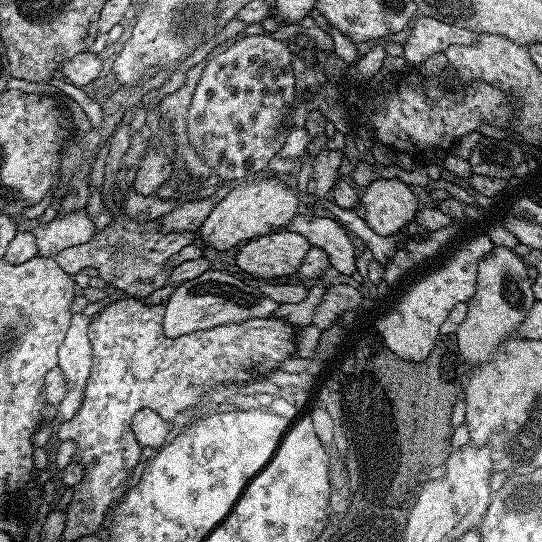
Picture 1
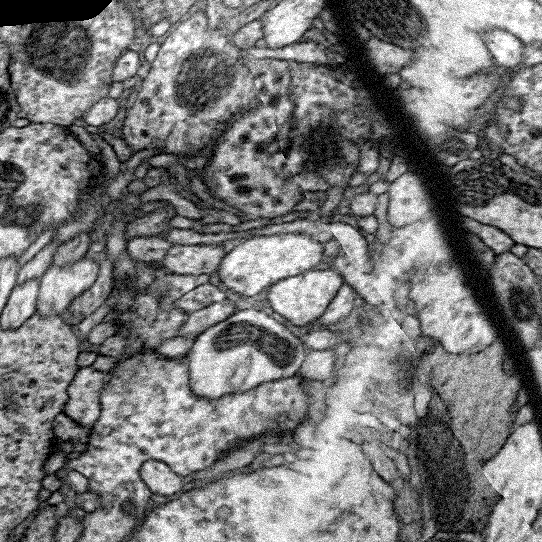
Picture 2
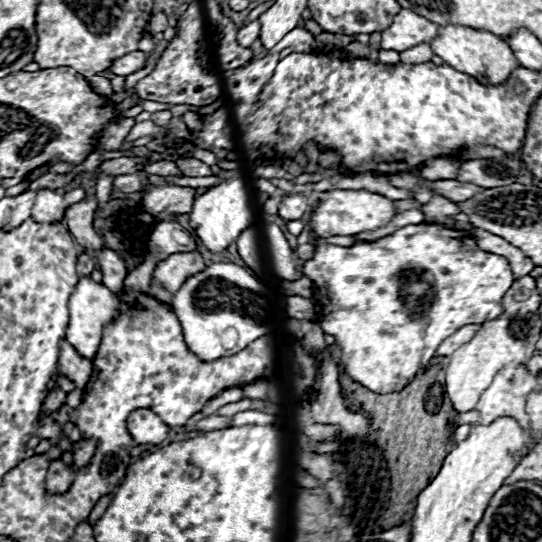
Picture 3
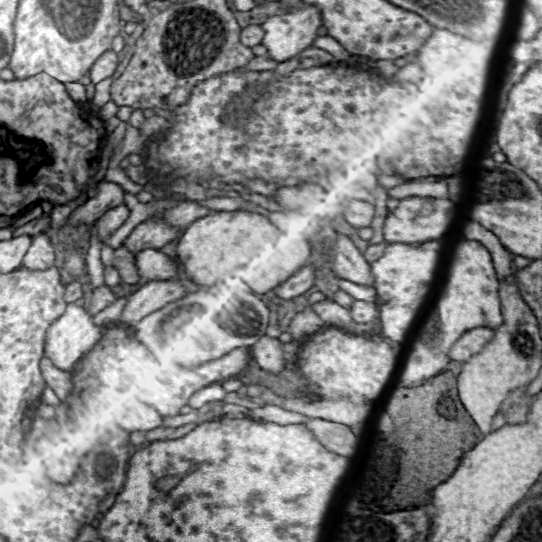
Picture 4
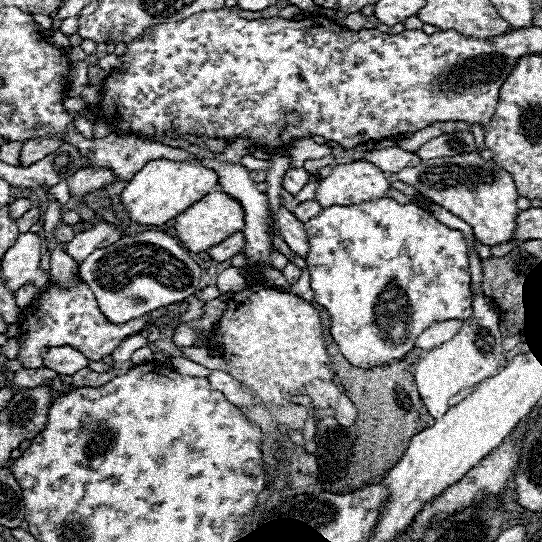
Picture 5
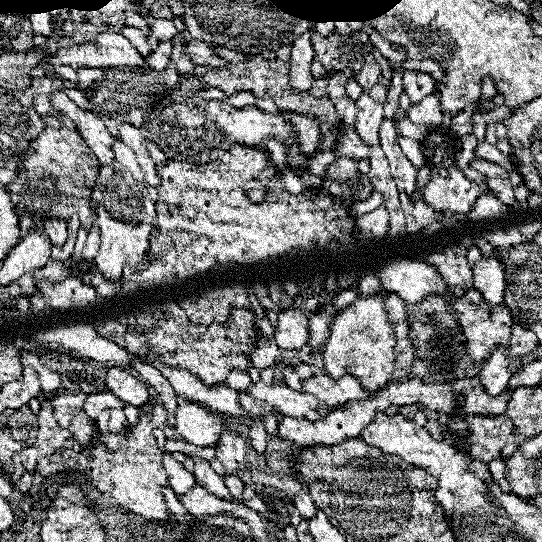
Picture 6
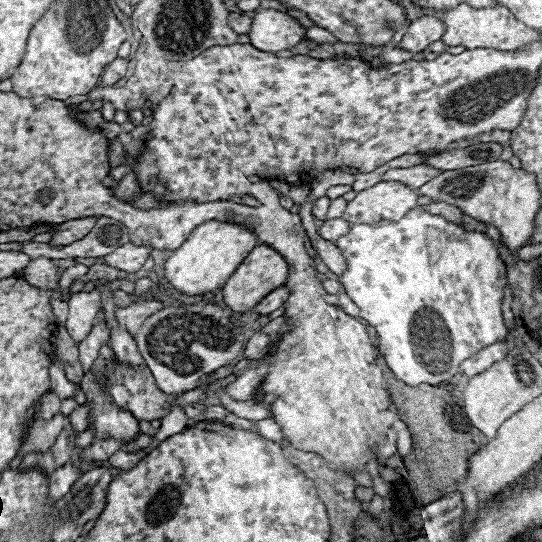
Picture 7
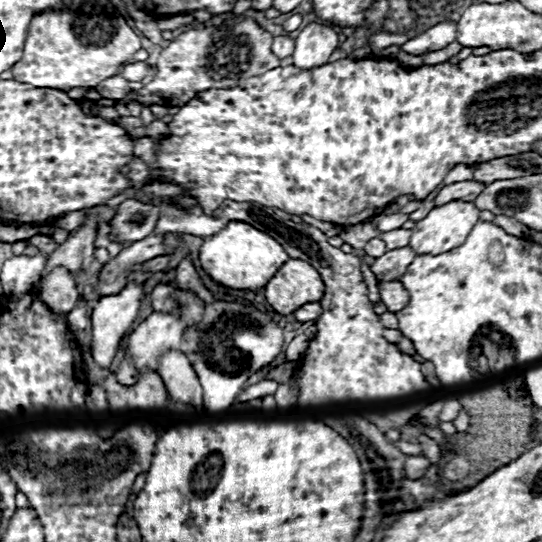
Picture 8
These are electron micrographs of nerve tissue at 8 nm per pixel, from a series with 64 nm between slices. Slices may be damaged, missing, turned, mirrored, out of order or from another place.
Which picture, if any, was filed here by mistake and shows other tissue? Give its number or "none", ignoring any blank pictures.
6

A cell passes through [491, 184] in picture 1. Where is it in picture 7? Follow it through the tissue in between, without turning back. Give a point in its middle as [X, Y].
[416, 176]

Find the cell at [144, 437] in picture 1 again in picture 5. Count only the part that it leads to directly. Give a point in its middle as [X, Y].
[66, 360]

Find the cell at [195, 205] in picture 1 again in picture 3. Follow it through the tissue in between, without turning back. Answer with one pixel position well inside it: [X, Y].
[167, 197]

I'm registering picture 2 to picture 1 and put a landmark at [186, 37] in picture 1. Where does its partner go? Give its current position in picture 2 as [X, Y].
[200, 96]

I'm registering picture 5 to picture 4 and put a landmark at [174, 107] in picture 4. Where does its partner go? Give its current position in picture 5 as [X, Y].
[143, 47]

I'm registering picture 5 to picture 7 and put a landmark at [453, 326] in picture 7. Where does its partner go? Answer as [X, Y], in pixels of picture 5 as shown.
[417, 304]

